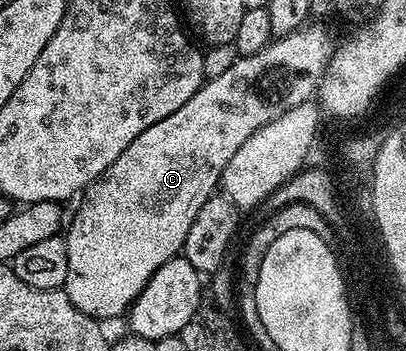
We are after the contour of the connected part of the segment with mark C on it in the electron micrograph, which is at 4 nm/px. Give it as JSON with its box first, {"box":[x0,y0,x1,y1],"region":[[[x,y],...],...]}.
{"box":[64,22,332,322],"region":[[[318,22],[307,23],[292,34],[271,39],[270,43],[264,46],[264,50],[260,50],[256,54],[238,56],[224,74],[203,82],[200,90],[196,90],[196,94],[192,94],[192,98],[188,98],[188,102],[184,102],[184,106],[180,106],[180,110],[168,114],[168,118],[160,118],[160,122],[156,122],[156,126],[148,126],[148,130],[144,130],[144,134],[140,134],[140,138],[136,138],[136,142],[132,142],[132,146],[128,146],[128,150],[124,150],[124,154],[120,154],[120,158],[116,158],[116,162],[112,162],[112,166],[108,166],[108,170],[104,170],[104,174],[85,189],[84,195],[81,197],[81,200],[83,199],[82,205],[79,206],[74,221],[71,224],[69,221],[64,232],[64,239],[68,246],[68,278],[64,290],[68,294],[72,306],[76,306],[76,310],[93,316],[99,322],[107,322],[106,320],[112,319],[113,316],[125,317],[129,313],[131,304],[144,290],[144,286],[148,286],[152,274],[156,274],[156,270],[160,270],[160,266],[164,266],[164,262],[174,259],[183,251],[185,238],[188,237],[188,230],[192,227],[193,219],[196,218],[200,208],[208,202],[211,196],[219,191],[224,166],[228,166],[228,162],[232,162],[232,154],[236,154],[236,150],[240,150],[240,146],[244,146],[244,142],[248,142],[248,138],[252,138],[252,134],[256,134],[256,130],[260,130],[260,126],[272,122],[282,112],[292,110],[293,107],[311,99],[317,93],[318,84],[322,81],[322,75],[330,61],[332,40],[330,44],[329,34],[320,25],[314,23]]]}

